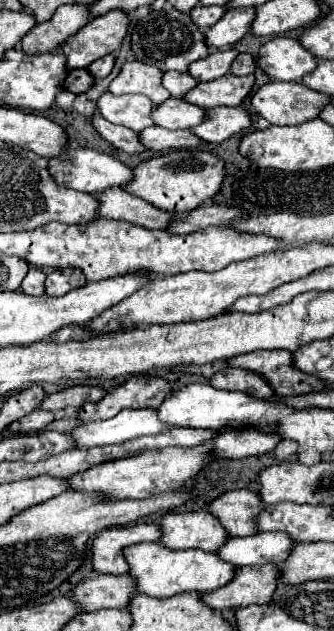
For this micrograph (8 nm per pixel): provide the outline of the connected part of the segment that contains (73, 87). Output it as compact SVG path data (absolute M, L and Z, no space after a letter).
M70 70L70 74L66 76L66 82L64 82L64 90L82 94L92 86L92 82L94 82L94 78L86 70Z

